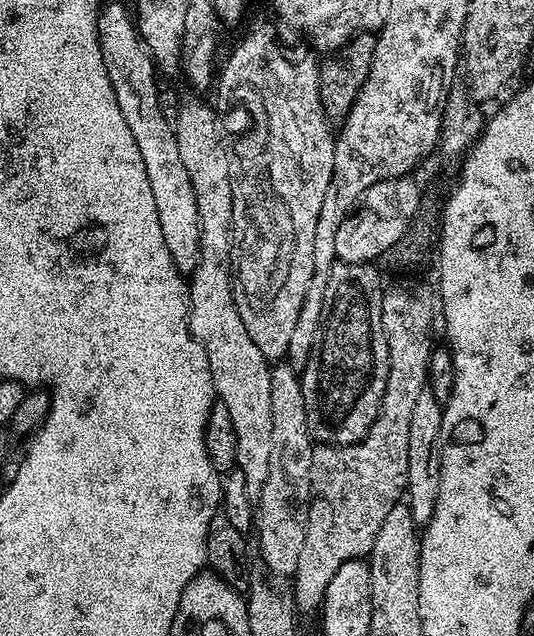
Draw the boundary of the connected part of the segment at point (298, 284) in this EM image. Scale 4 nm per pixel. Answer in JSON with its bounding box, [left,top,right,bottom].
[218,26,334,360]

